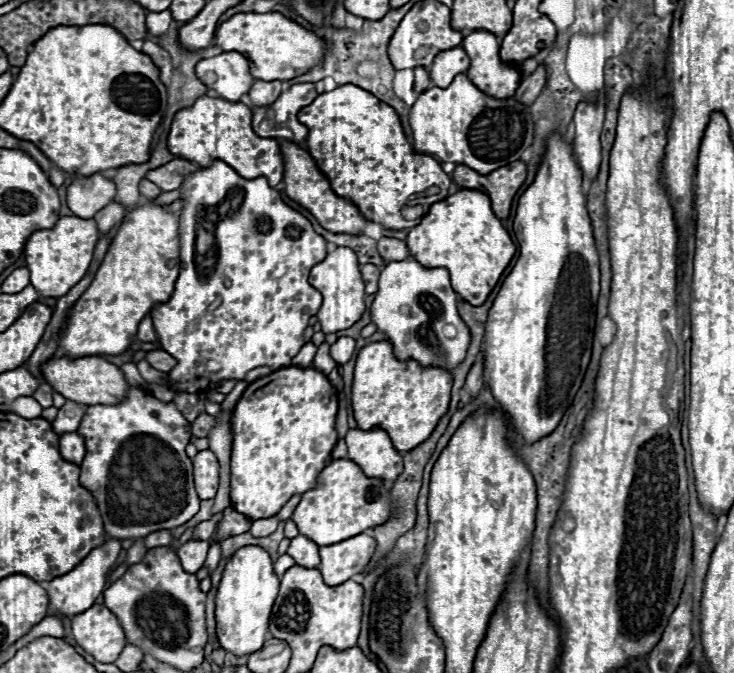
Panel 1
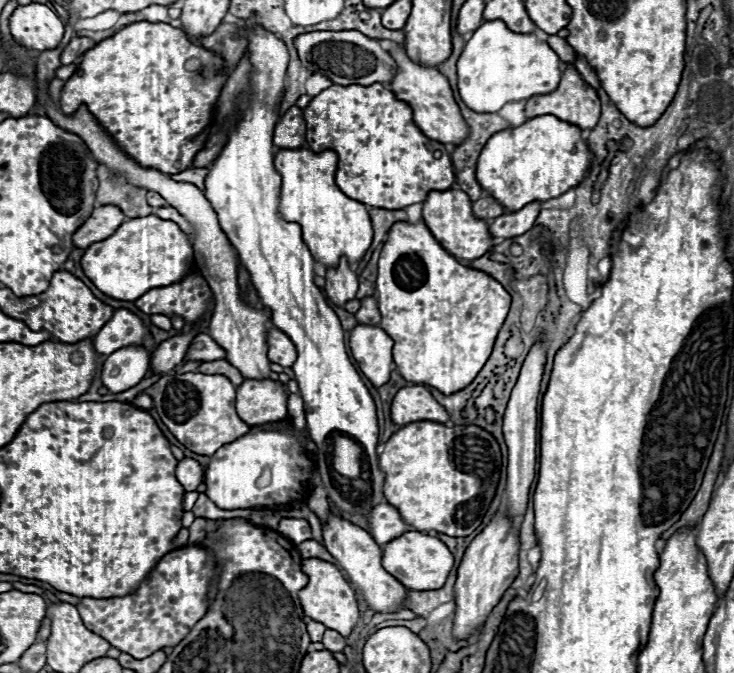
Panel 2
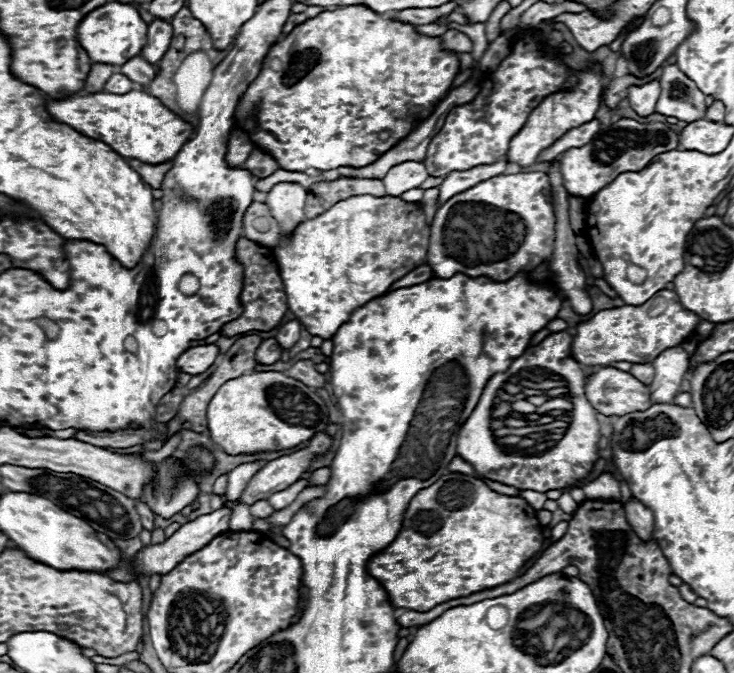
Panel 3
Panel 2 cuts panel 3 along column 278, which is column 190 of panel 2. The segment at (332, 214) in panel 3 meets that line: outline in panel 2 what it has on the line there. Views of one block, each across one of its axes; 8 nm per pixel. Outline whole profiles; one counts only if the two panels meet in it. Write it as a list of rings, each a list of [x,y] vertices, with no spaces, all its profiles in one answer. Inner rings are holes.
[[[150,214],[126,220],[110,238],[92,244],[82,256],[82,268],[106,296],[134,302],[152,288],[164,288],[184,280],[194,270],[194,252],[188,236],[176,222]]]

